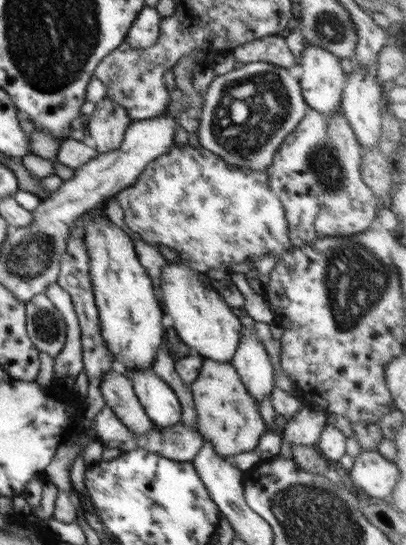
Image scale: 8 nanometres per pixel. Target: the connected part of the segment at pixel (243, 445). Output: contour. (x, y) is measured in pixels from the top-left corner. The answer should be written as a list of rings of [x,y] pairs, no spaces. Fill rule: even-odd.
[[[204,359],[202,371],[190,389],[196,403],[200,435],[214,446],[218,455],[230,458],[237,453],[255,451],[260,436],[268,429],[255,399],[248,393],[231,362]]]

